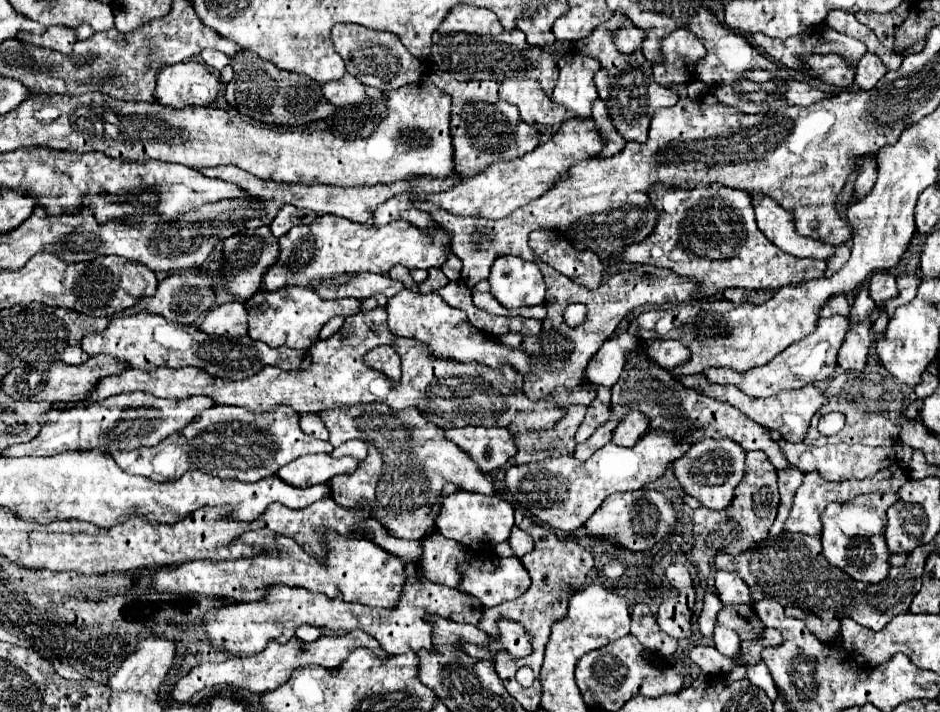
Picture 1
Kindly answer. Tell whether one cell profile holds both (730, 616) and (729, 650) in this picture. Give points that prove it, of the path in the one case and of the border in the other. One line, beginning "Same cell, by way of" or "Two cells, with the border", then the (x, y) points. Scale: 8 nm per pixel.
Two cells, with the border (717, 624), (733, 629), (736, 633), (738, 633), (741, 640)

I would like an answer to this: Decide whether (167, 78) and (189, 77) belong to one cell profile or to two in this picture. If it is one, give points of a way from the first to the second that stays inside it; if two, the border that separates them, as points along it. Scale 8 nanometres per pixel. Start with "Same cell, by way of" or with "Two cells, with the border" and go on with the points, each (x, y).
Same cell, by way of (178, 79)

